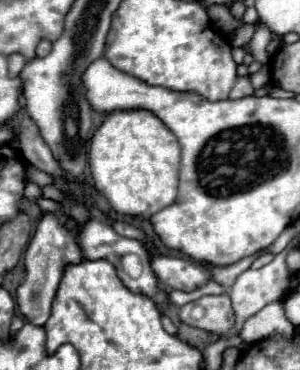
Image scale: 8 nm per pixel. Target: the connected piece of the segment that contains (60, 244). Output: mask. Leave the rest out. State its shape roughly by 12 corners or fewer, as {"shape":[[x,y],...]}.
{"shape":[[42,220],[26,250],[16,300],[44,326],[66,264],[82,262],[76,232]]}

